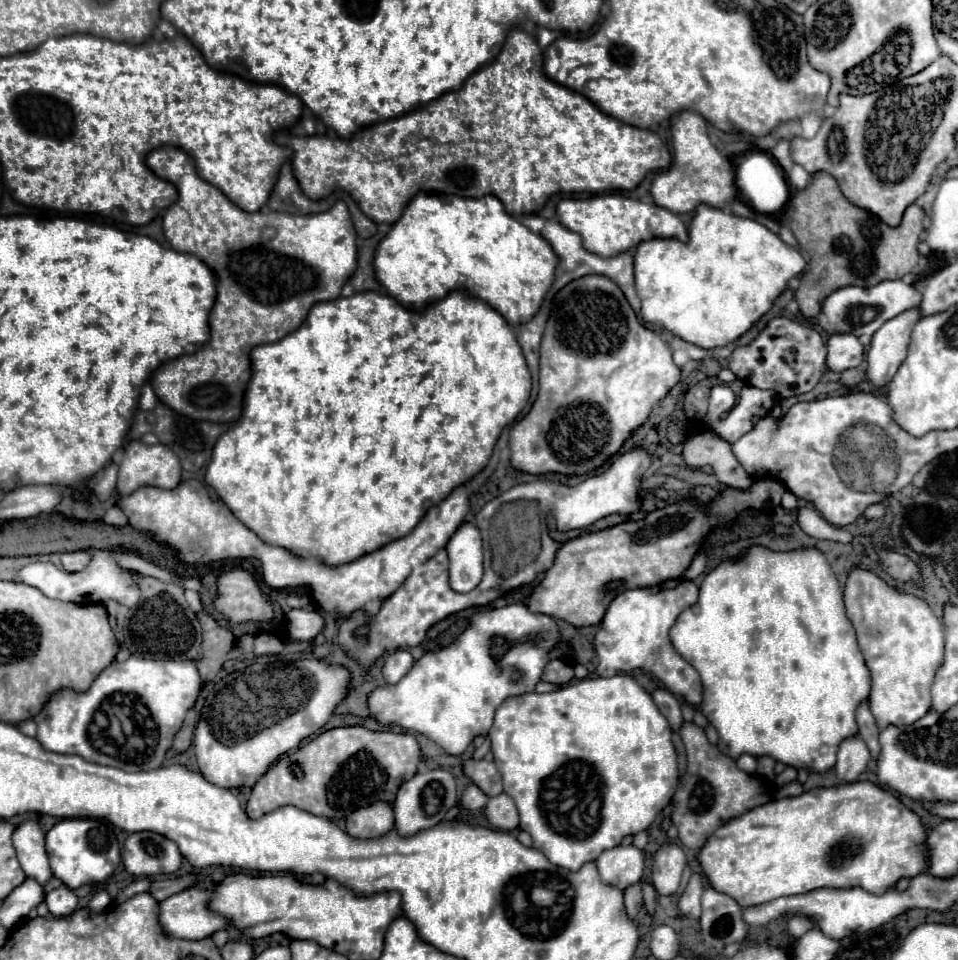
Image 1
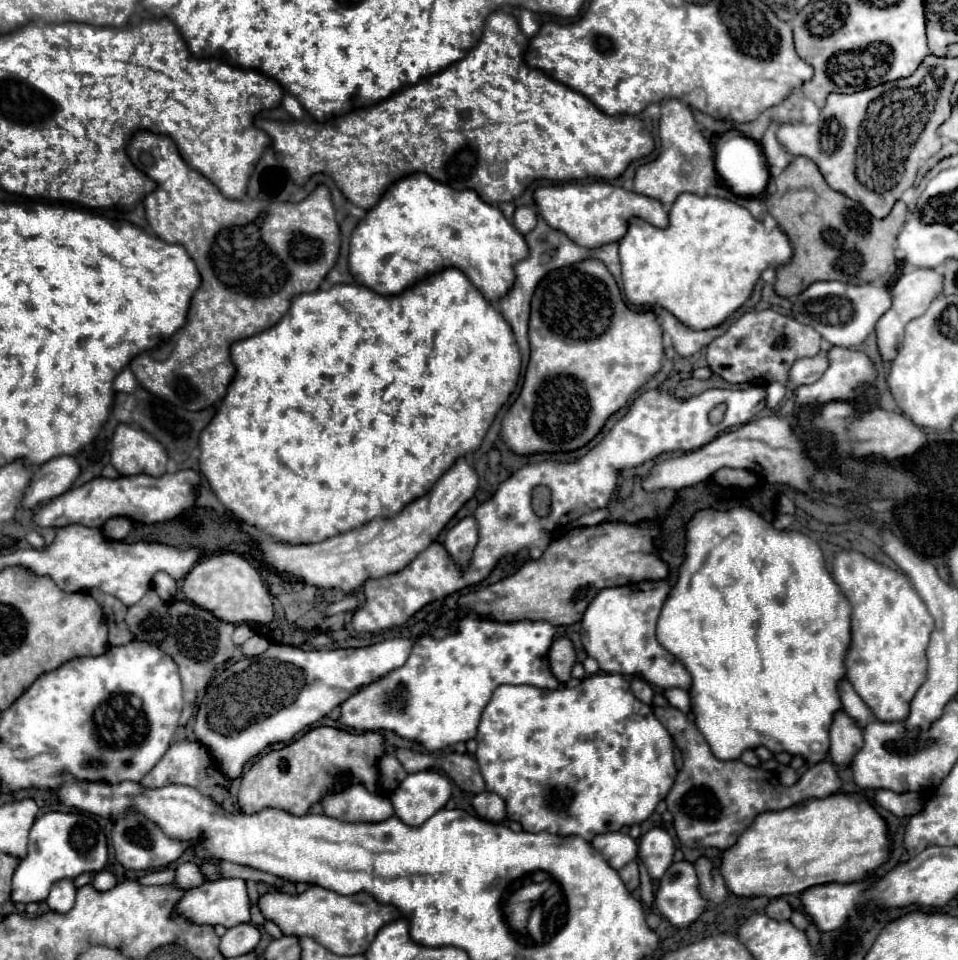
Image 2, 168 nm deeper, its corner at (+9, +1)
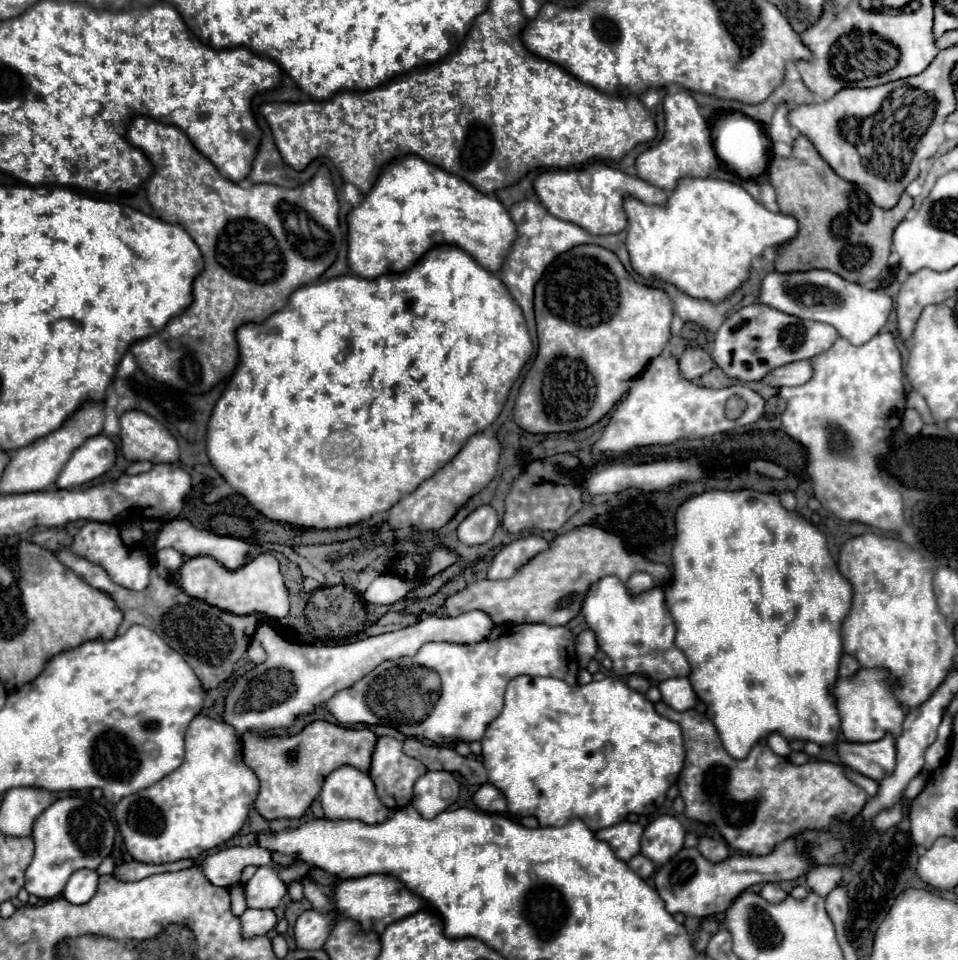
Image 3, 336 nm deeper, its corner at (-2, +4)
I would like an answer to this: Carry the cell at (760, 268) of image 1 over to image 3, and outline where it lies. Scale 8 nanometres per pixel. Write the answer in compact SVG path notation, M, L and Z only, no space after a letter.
M680 179L678 187L672 191L668 205L644 205L634 197L626 197L624 211L628 215L628 237L626 247L630 253L632 269L644 279L666 281L694 299L704 299L710 303L720 303L730 297L744 281L752 267L752 259L762 257L764 249L792 241L798 235L798 223L790 215L772 213L764 205L756 203L740 185L722 179Z

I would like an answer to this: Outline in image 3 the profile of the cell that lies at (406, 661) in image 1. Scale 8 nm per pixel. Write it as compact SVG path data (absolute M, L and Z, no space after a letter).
M468 611L458 617L436 617L428 615L422 621L384 633L378 637L366 637L344 645L298 645L282 639L270 627L256 631L256 639L262 639L268 661L264 665L254 665L244 671L232 685L224 701L224 723L236 729L238 739L244 733L270 733L274 729L288 729L302 715L310 715L316 707L332 699L340 689L352 687L360 677L366 677L384 661L396 661L396 657L414 657L418 649L428 641L446 643L476 643L482 641L494 627L492 619L484 611Z

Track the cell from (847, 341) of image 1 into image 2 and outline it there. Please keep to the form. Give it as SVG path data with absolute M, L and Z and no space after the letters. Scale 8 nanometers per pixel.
M821 350L813 358L801 358L801 360L797 360L791 366L791 370L789 370L789 382L795 384L795 386L813 384L813 382L817 382L823 376L823 372L825 372L827 366L829 366L827 350Z

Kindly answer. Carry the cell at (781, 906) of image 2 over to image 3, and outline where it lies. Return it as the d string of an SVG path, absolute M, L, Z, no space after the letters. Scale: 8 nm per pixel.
M766 883L766 885L762 887L760 895L762 895L768 903L780 903L780 901L784 901L784 897L788 897L788 893L782 891L778 883Z

